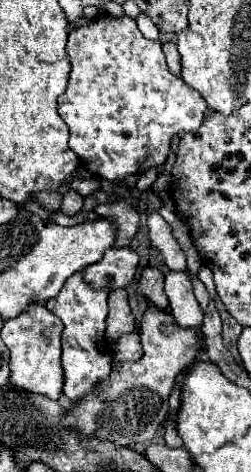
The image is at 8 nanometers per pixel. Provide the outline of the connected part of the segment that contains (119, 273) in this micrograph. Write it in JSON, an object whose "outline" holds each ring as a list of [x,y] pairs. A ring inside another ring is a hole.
{"outline":[[[109,248],[99,262],[87,266],[85,270],[81,270],[81,274],[83,280],[95,290],[99,288],[117,290],[117,288],[125,288],[133,280],[137,262],[139,256],[133,250]]]}

